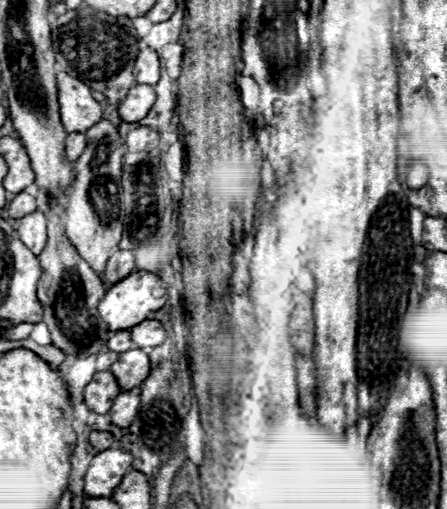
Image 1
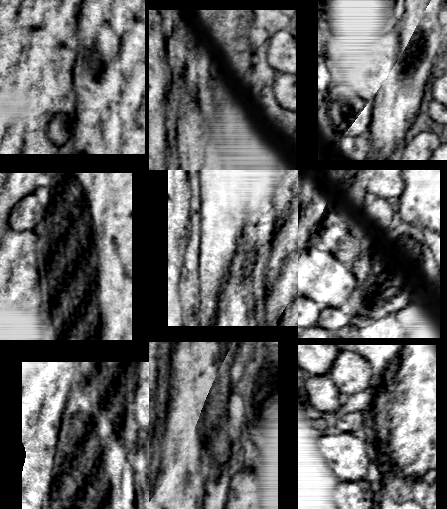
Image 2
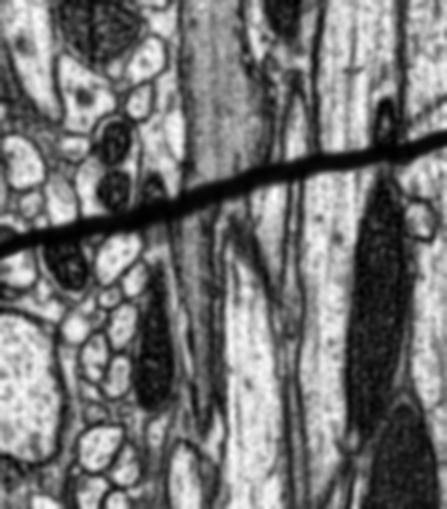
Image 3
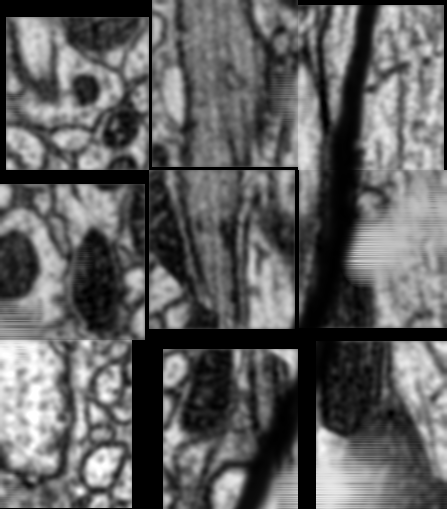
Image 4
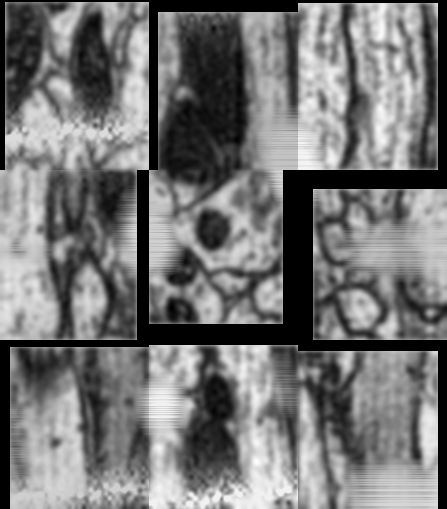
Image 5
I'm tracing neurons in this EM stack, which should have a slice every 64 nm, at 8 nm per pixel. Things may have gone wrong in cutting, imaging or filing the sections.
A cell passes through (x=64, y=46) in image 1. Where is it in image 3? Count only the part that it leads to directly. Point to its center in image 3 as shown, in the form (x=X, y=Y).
(x=101, y=30)

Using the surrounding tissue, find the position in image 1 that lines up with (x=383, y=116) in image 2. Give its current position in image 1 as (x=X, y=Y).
(x=47, y=119)

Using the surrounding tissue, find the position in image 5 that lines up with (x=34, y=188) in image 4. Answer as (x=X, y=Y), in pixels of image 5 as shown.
(x=275, y=316)

